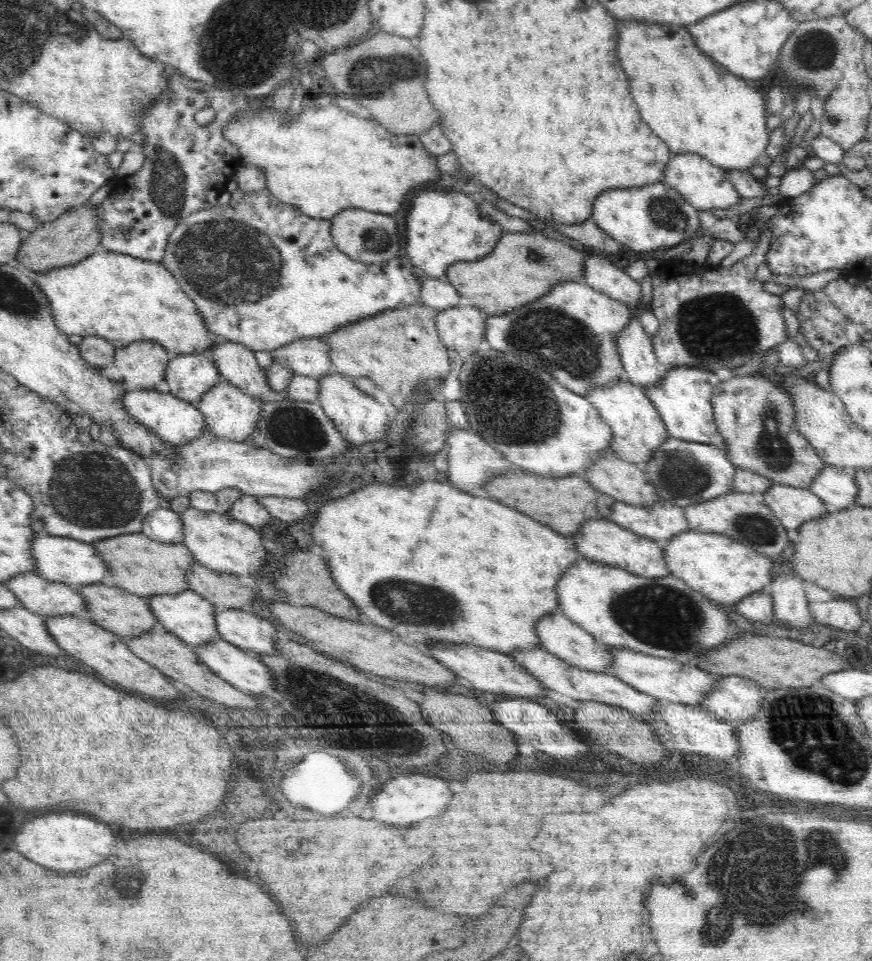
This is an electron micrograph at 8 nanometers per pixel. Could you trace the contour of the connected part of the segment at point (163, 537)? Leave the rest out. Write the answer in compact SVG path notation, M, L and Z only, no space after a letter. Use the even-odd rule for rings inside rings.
M165 503L148 514L141 532L146 537L162 543L182 543L184 538L180 514Z

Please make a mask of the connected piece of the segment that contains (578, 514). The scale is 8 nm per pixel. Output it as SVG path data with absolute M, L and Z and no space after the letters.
M514 470L512 474L496 474L496 480L488 482L482 488L486 488L500 502L508 502L506 506L532 516L536 522L554 528L564 536L576 534L588 520L607 520L612 512L610 508L616 502L615 498L588 485L580 474L566 478L540 478L534 473L522 474Z

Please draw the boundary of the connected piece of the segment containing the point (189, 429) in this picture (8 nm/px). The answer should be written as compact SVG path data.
M165 388L127 391L122 396L122 405L128 415L132 415L140 425L146 425L148 429L152 429L152 433L156 433L160 439L171 446L188 444L207 430L204 413L198 410L193 402L182 400Z

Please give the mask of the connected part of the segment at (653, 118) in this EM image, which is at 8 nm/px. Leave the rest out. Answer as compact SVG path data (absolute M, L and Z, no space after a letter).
M622 22L618 28L618 58L632 86L632 96L644 122L660 136L673 154L696 154L728 170L748 170L769 145L766 95L748 81L726 71L692 42L690 31L680 25Z

